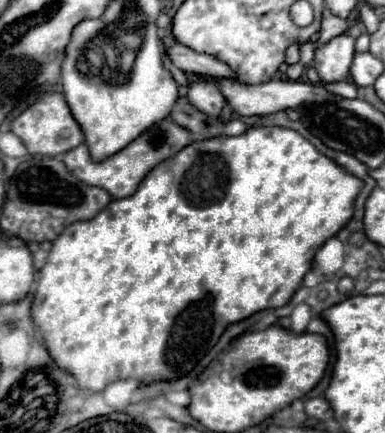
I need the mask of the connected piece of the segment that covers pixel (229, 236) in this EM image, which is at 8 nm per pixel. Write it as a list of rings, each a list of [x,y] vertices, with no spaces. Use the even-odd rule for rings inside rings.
[[[252,126],[240,136],[216,136],[200,142],[192,142],[178,154],[160,162],[152,168],[138,190],[120,200],[112,200],[104,210],[100,210],[90,220],[78,220],[66,226],[66,230],[54,240],[52,250],[46,258],[44,268],[38,272],[32,318],[44,332],[44,344],[50,356],[60,368],[66,368],[74,378],[76,386],[84,390],[104,390],[108,382],[118,378],[136,378],[142,382],[154,380],[176,380],[188,374],[198,360],[218,342],[222,332],[232,324],[240,322],[254,312],[266,308],[280,308],[288,304],[292,294],[300,288],[304,274],[310,270],[316,250],[352,218],[354,200],[360,194],[364,182],[354,174],[346,172],[328,156],[320,154],[314,144],[310,144],[302,134],[292,128],[282,126]]]

